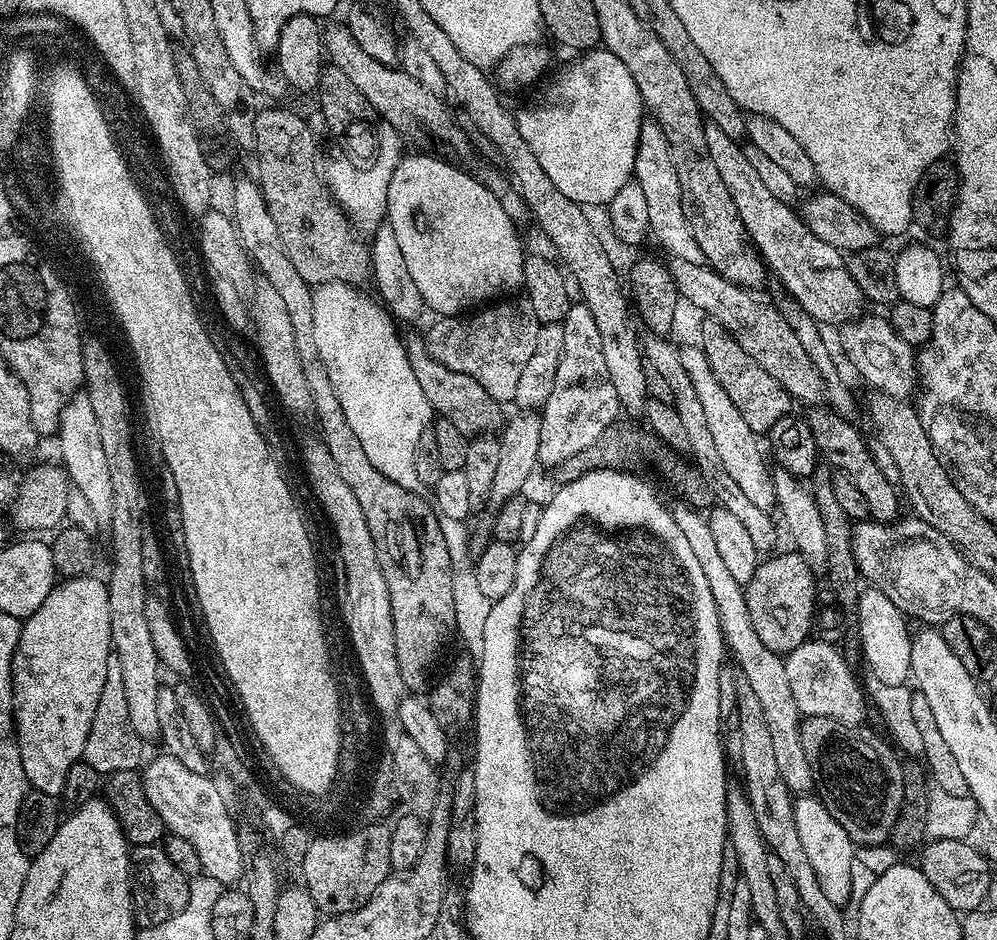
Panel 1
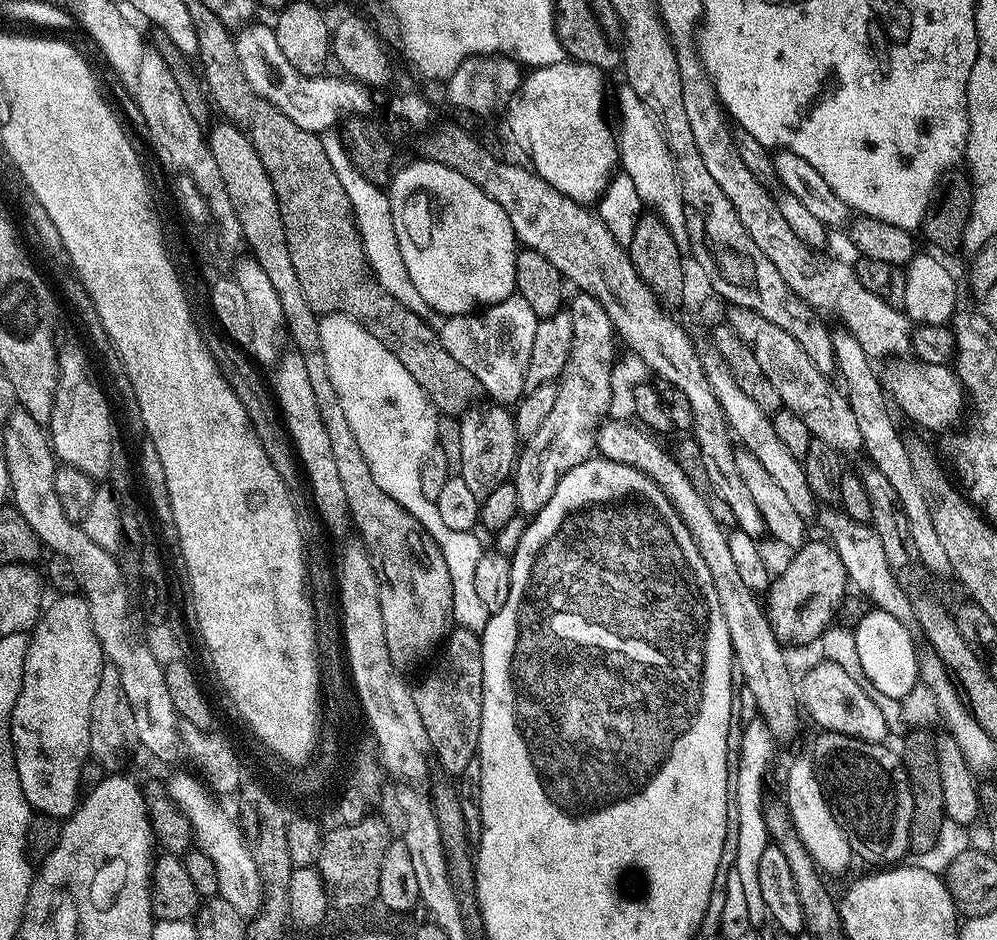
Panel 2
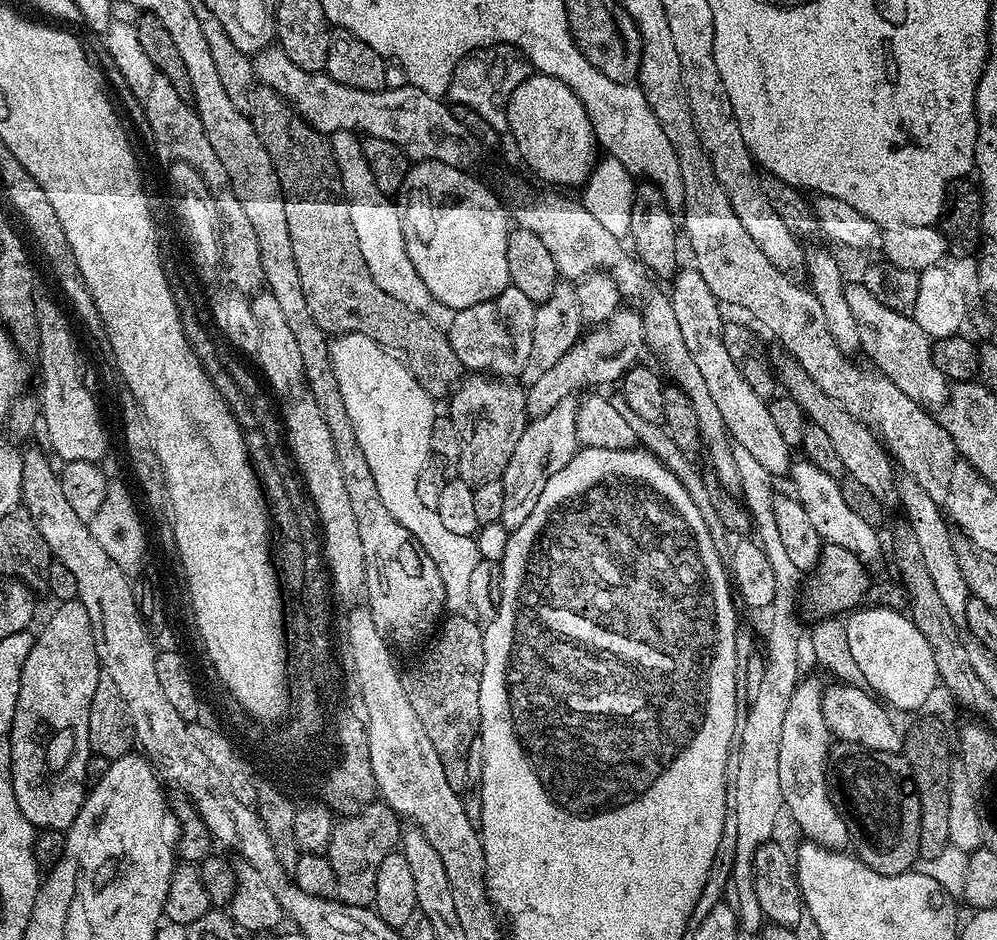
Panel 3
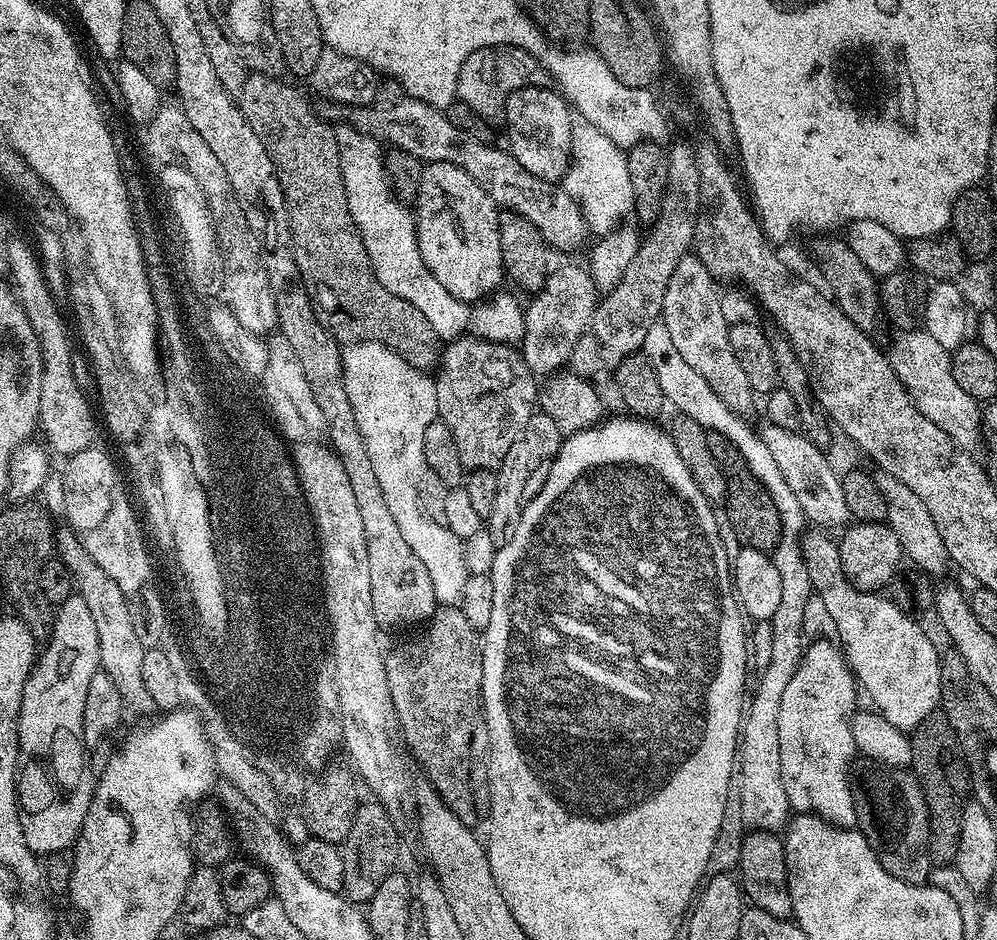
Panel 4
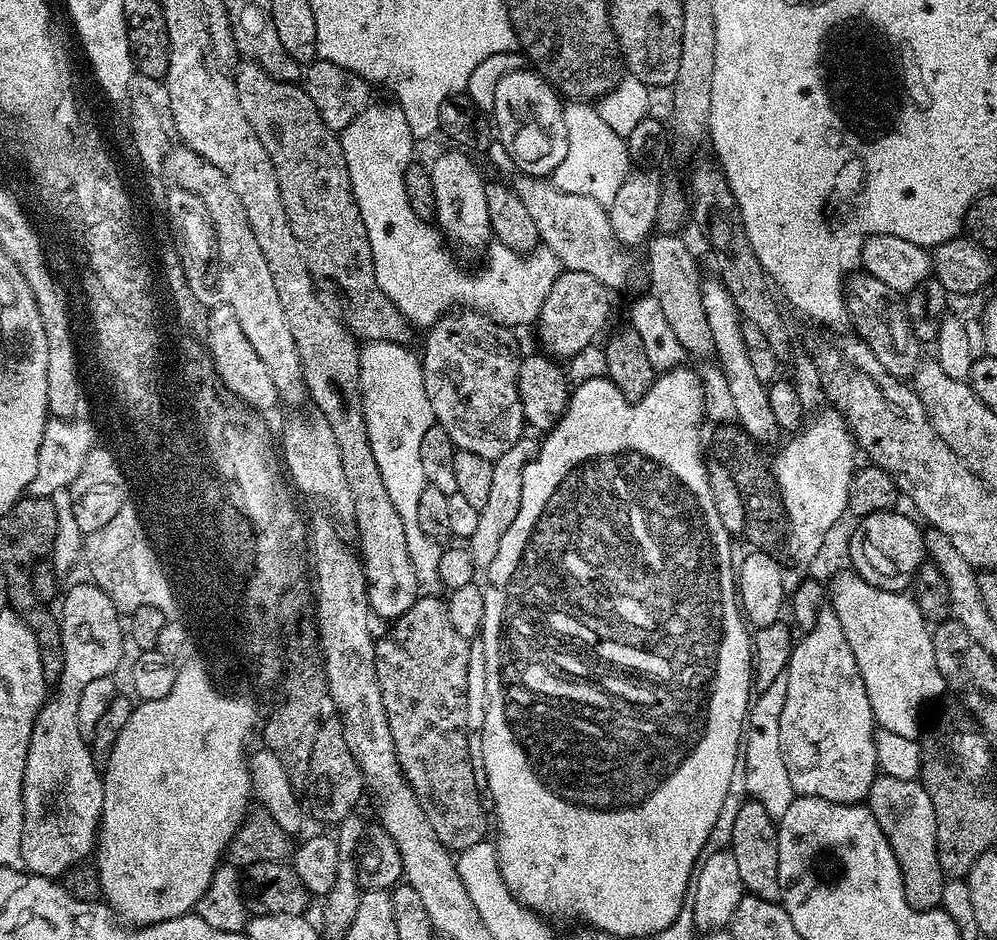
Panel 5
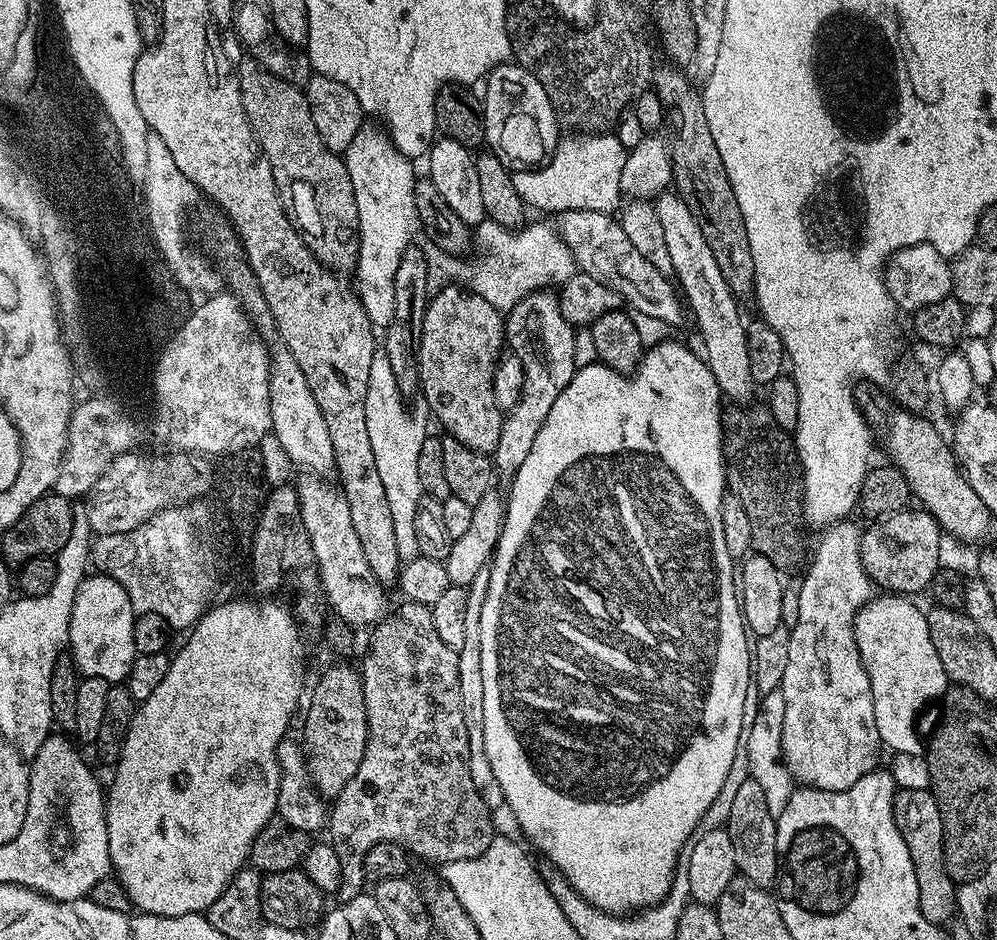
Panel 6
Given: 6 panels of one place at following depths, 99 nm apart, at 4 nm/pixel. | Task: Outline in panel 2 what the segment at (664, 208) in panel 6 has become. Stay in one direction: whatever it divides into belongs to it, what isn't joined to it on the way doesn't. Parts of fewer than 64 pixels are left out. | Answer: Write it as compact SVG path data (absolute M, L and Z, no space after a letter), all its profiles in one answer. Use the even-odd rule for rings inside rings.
M837 514L829 518L828 528L832 531L830 543L838 558L842 558L842 566L846 570L851 587L879 611L894 614L894 618L898 618L898 622L902 622L902 626L906 626L909 632L919 633L921 625L914 614L912 596L904 593L907 592L905 585L896 581L896 576L890 570L890 562L886 562L886 550L882 550L882 542L872 525L854 522L846 515Z

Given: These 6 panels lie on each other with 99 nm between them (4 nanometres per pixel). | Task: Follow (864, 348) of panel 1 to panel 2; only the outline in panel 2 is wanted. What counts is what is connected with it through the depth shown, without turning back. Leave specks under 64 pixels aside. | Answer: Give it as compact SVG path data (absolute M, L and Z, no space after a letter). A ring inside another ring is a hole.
M888 358L883 361L879 369L880 381L884 384L884 391L888 393L891 403L897 409L900 408L916 424L921 424L924 428L948 428L959 416L960 410L965 409L966 394L957 379L955 371L948 364L927 364L915 358L900 360L904 358Z

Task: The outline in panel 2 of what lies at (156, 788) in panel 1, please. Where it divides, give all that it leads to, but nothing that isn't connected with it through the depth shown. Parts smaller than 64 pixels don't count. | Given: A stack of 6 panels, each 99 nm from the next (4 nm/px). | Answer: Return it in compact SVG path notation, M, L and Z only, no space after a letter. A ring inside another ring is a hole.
M191 771L188 772L176 772L166 780L168 797L188 819L195 847L202 849L206 858L214 862L214 870L218 870L219 899L230 902L240 916L251 918L259 912L263 896L262 882L259 881L259 872L252 857L253 849L246 846L244 834L234 826L233 817L223 812L225 809L216 796Z

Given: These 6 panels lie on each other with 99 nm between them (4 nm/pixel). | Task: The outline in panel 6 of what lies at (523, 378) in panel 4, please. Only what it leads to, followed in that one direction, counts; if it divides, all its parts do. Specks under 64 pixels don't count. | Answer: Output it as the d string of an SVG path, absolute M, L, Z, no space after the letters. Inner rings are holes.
M455 282L443 285L445 288L436 297L427 301L422 313L423 324L419 332L418 347L415 349L415 363L418 365L418 388L424 391L424 400L428 403L427 411L445 429L447 435L458 438L462 446L492 454L498 446L499 434L502 433L505 413L495 404L493 376L497 363L505 351L505 317L500 309L490 306L486 298L474 294Z

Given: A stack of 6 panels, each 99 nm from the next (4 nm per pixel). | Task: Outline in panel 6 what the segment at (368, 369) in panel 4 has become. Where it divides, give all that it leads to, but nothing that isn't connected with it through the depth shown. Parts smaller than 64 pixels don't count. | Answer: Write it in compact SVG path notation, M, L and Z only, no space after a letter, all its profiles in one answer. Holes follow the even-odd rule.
M377 354L374 362L370 362L370 386L366 386L366 431L370 434L374 463L378 466L378 475L386 492L390 518L394 518L398 554L401 561L407 562L420 555L418 534L414 534L414 514L418 514L418 502L422 495L418 482L418 453L422 451L422 442L430 429L429 417L423 411L408 413L400 398L402 391L390 358L385 354Z

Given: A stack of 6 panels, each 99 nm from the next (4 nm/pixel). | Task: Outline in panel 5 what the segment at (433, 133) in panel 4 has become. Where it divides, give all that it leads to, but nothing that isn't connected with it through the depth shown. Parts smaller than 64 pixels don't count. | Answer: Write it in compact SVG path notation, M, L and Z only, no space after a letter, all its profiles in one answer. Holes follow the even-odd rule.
M523 174L517 177L514 187L518 198L522 198L526 210L534 217L541 245L559 258L561 269L590 274L590 278L598 278L609 290L626 287L632 276L632 260L628 257L631 255L629 249L617 242L614 230L610 230L607 207L594 198L564 193L547 179Z

